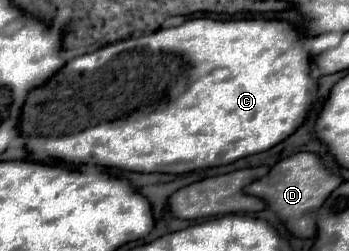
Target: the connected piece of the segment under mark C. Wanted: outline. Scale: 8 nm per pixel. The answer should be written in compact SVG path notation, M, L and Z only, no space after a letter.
M193 18L175 28L161 28L149 36L127 38L109 46L103 46L91 54L69 60L47 84L35 88L21 114L21 136L25 138L27 150L35 156L59 158L73 164L95 162L111 168L127 168L135 172L169 172L183 174L199 168L211 168L221 164L231 164L239 158L265 152L275 144L289 138L309 116L313 102L317 100L317 80L311 76L313 56L305 50L303 34L299 34L293 24L287 20L211 20L211 18Z

